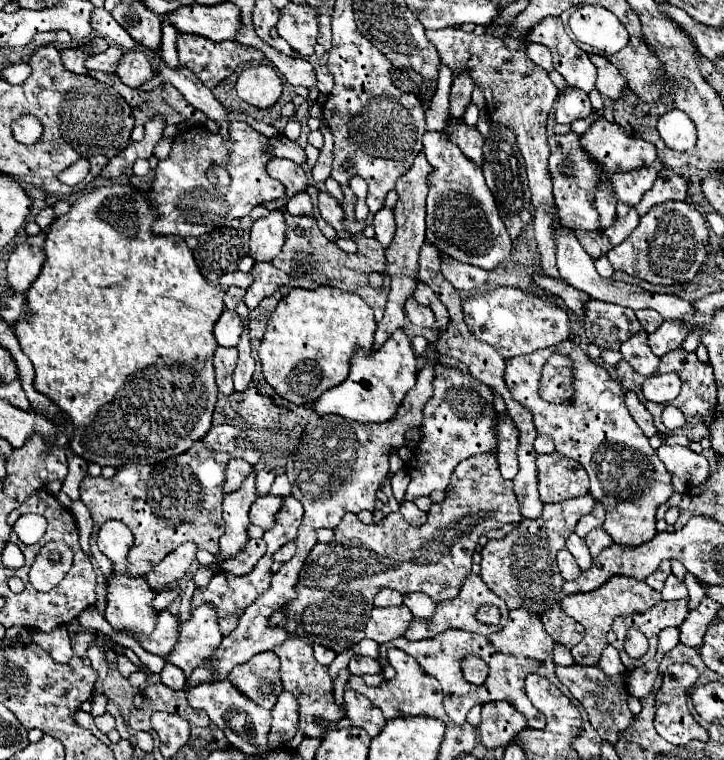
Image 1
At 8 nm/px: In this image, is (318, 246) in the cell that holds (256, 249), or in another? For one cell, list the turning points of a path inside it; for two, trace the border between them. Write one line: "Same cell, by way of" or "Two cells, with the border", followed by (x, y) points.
Two cells, with the border (272, 262), (279, 256), (279, 253), (281, 252), (281, 249), (284, 245)

